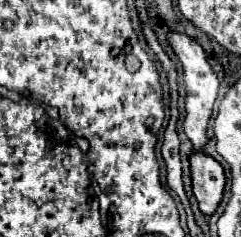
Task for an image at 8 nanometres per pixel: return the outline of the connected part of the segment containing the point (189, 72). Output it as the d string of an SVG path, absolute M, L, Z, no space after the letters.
M169 32L167 34L167 42L171 44L173 52L177 54L177 58L179 58L181 66L183 66L183 80L185 80L185 92L187 92L183 130L189 136L189 140L193 142L193 148L201 150L203 144L207 142L207 124L209 124L209 118L211 118L211 112L213 112L213 104L215 104L215 98L217 98L219 80L217 80L213 68L209 66L203 48L191 36L187 36L183 32Z

